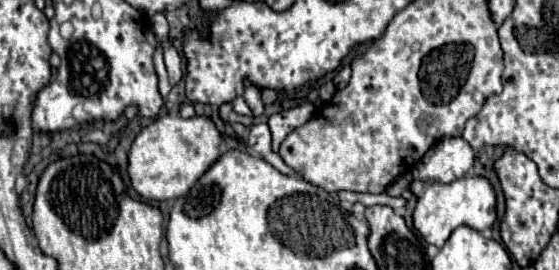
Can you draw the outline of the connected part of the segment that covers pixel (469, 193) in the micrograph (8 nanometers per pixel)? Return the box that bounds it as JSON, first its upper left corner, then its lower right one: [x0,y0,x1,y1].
[412,176,496,248]

